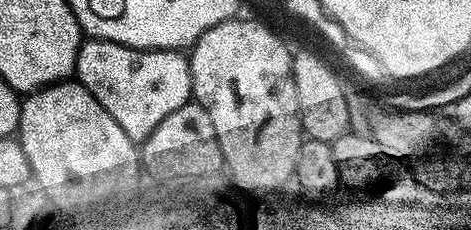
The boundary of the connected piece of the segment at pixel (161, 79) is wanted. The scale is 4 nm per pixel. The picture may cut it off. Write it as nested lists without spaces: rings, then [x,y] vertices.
[[[88,38],[80,42],[75,75],[96,101],[125,129],[136,145],[192,98],[191,64],[182,50],[142,51],[113,41]]]

